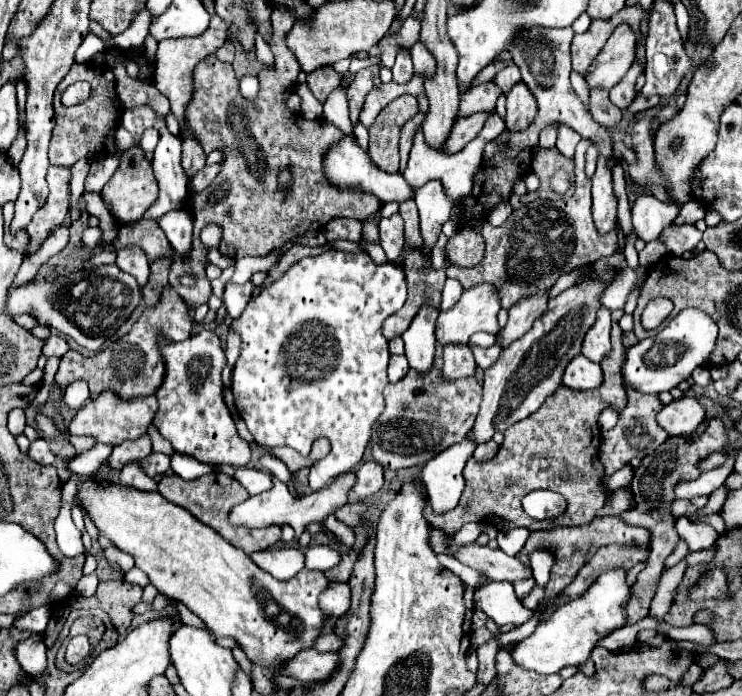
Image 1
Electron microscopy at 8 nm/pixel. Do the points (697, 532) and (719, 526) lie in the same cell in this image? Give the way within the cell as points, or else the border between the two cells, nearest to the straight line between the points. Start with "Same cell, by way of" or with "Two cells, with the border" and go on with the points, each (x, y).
Two cells, with the border (697, 522), (710, 525), (711, 527), (713, 527), (713, 529), (715, 529), (715, 531), (717, 531), (717, 533), (719, 533), (719, 536)

